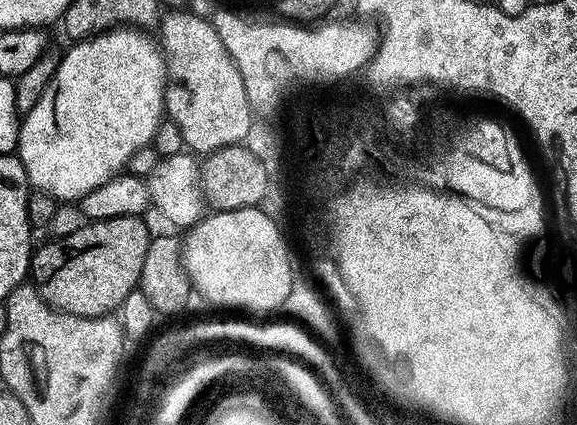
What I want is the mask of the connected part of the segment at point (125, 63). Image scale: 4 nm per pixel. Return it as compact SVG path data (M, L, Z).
M137 26L111 28L71 43L71 48L57 61L54 77L32 110L21 117L18 130L16 155L37 191L46 192L59 202L81 201L83 196L119 175L133 156L153 141L150 139L164 121L168 75L163 46L150 34Z

